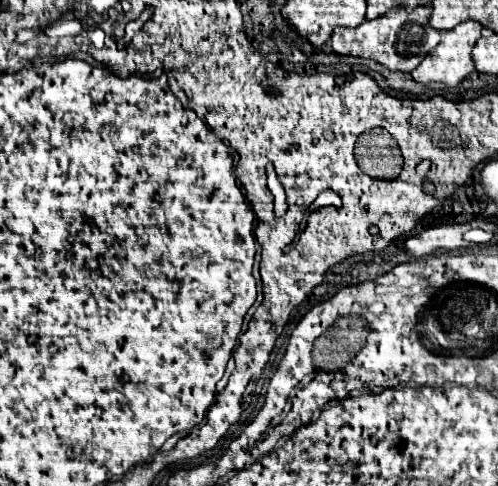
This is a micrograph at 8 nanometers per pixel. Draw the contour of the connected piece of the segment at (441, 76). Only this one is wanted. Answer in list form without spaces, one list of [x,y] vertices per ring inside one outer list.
[[[466,20],[462,24],[458,24],[456,28],[452,30],[444,30],[442,32],[442,40],[440,44],[426,54],[426,58],[418,64],[418,68],[414,68],[412,78],[416,82],[422,82],[422,84],[430,84],[430,82],[440,82],[440,84],[446,84],[448,88],[460,84],[468,74],[472,74],[476,70],[474,66],[474,60],[472,60],[472,48],[476,44],[476,40],[482,36],[482,24],[476,22],[476,20]]]

